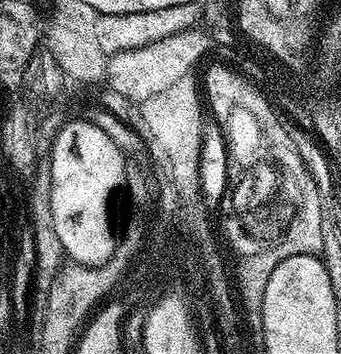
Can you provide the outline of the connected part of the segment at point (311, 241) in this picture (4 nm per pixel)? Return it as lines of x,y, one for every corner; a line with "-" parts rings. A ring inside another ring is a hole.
216,63
205,69
204,79
202,75
202,95
210,115
212,110
211,118
221,129
225,150
232,147
232,187
236,187
236,191
232,191
232,203
236,203
236,215
228,219
228,236
231,236
240,256
240,290
244,294
244,302
249,312
259,318
266,281
270,281
270,273
274,273
276,266
295,255
319,256
322,252
324,217
319,205
318,189
314,177
301,166
305,156
296,148
291,133
280,124
276,116
277,108
270,102
268,95
245,74
236,69
231,71
224,63

